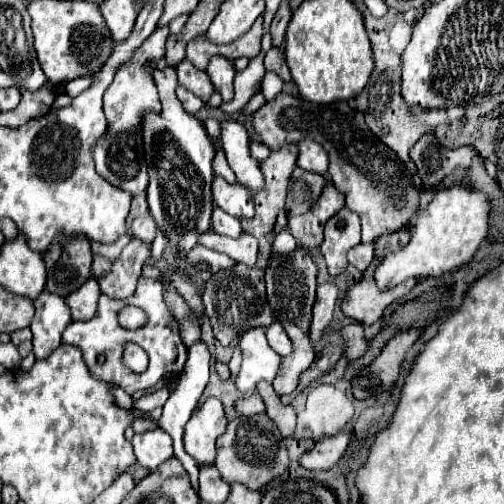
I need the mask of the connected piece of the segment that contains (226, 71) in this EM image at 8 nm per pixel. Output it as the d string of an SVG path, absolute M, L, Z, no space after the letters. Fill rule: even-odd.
M213 56L209 60L207 74L223 101L230 102L234 97L233 81L235 78L235 68L233 68L231 60L227 60L225 56Z

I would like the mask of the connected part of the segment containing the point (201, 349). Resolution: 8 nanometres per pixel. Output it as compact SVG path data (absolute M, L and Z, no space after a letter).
M199 342L199 344L193 344L189 348L189 358L187 358L187 364L183 368L183 372L179 374L179 382L175 388L171 388L169 392L169 400L165 402L163 406L163 416L157 420L157 426L161 430L165 430L171 438L173 438L173 448L175 448L175 456L181 460L181 464L185 466L185 470L190 477L191 484L198 494L198 477L199 477L199 466L183 448L183 424L189 420L189 416L193 414L195 406L197 406L197 400L203 392L203 388L207 386L207 380L209 380L209 350L205 346L205 342Z

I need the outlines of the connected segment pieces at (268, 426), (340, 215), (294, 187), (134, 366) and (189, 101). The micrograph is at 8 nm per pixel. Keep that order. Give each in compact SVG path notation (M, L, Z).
M255 414L255 416L237 416L227 424L227 432L217 438L217 458L215 468L221 472L223 480L233 484L241 480L251 490L259 490L279 474L283 474L289 466L289 456L285 448L285 440L275 426L273 420L269 420L267 414Z
M341 208L325 224L325 238L319 246L331 276L339 276L347 268L347 252L361 242L359 216L349 208Z
M297 166L289 180L289 194L287 194L287 204L285 204L287 216L297 216L301 212L307 212L311 204L317 200L317 196L321 194L323 186L325 186L323 176L315 172L307 172Z
M127 344L123 360L125 360L125 364L127 364L133 372L137 372L137 374L145 372L145 368L147 368L147 356L145 356L145 350L137 348L135 344Z
M177 86L175 94L177 94L177 100L183 104L185 112L189 112L189 114L197 114L197 112L203 108L201 98L197 98L193 92L187 92L183 86Z

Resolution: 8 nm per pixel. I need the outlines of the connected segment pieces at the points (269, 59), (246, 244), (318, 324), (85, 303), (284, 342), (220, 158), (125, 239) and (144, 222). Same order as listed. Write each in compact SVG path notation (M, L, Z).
M271 46L271 50L265 54L265 68L271 68L271 70L277 70L285 82L291 80L291 74L289 74L289 68L285 64L285 56L283 56L283 48L275 48Z
M213 230L209 232L201 232L197 236L199 244L225 252L227 256L231 256L235 262L245 262L245 264L253 264L257 260L257 238L243 232L239 238L229 238L229 236L221 236Z
M327 282L317 286L317 300L313 304L313 318L311 318L310 339L317 342L321 339L323 330L329 326L333 318L333 306L337 300L337 286Z
M89 278L81 288L71 292L65 298L65 302L71 310L71 318L73 320L89 320L97 312L99 294L101 294L101 290L99 290L95 278Z
M279 322L269 324L265 328L265 332L267 332L267 340L269 340L273 350L277 350L281 356L287 356L291 352L291 348L293 348L291 340L289 340L289 336L285 334L285 330L283 330L283 326Z
M213 140L213 144L215 144L215 160L213 160L213 170L215 170L215 174L225 176L225 180L233 182L235 176L233 176L233 170L229 168L229 164L227 164L227 158L225 158L225 152L223 152L221 144L219 144L217 140Z
M123 234L121 238L117 238L113 244L91 244L93 246L93 254L101 254L101 256L105 256L105 258L109 258L111 262L113 260L117 260L117 256L121 254L121 250L129 244L133 240L133 236L131 234Z
M149 212L139 216L139 218L135 218L133 224L131 224L131 234L135 238L141 238L141 240L153 240L155 238L155 230L157 230L155 218Z

